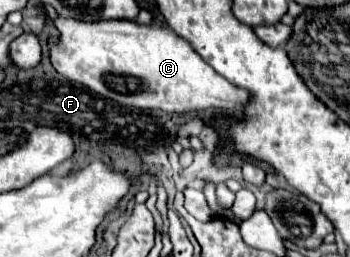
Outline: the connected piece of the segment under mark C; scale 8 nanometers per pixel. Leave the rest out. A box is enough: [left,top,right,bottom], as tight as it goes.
[50,18,248,112]

